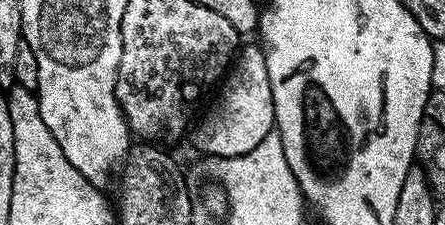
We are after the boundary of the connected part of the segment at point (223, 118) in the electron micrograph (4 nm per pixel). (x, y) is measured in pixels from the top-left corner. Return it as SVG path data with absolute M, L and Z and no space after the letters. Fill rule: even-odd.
M260 45L240 47L216 94L217 99L206 112L205 119L191 130L194 144L203 153L210 154L210 159L243 156L251 152L251 148L259 148L263 136L274 133L275 104L271 96L271 80L267 76L265 51Z

